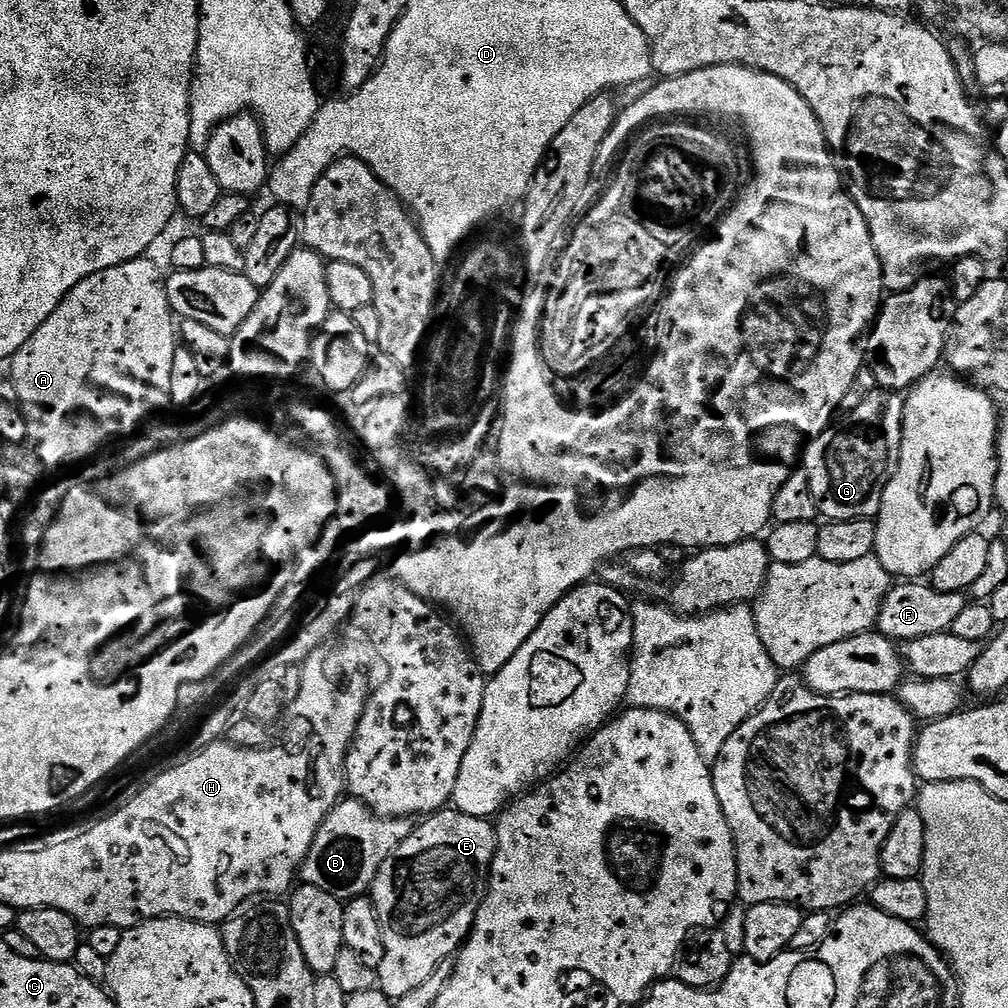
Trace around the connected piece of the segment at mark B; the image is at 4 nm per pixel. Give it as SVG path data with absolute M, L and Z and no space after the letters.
M341 799L322 822L300 865L299 879L310 886L326 890L341 902L363 897L371 889L386 858L392 856L392 851L407 840L413 830L413 825L407 819L390 820L371 812L361 800Z

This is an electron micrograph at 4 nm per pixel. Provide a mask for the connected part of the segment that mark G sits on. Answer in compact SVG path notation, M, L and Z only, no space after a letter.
M875 391L840 425L830 426L803 449L802 470L810 478L810 494L814 494L825 521L872 520L879 516L882 494L886 494L886 486L898 470L905 397L899 392Z

